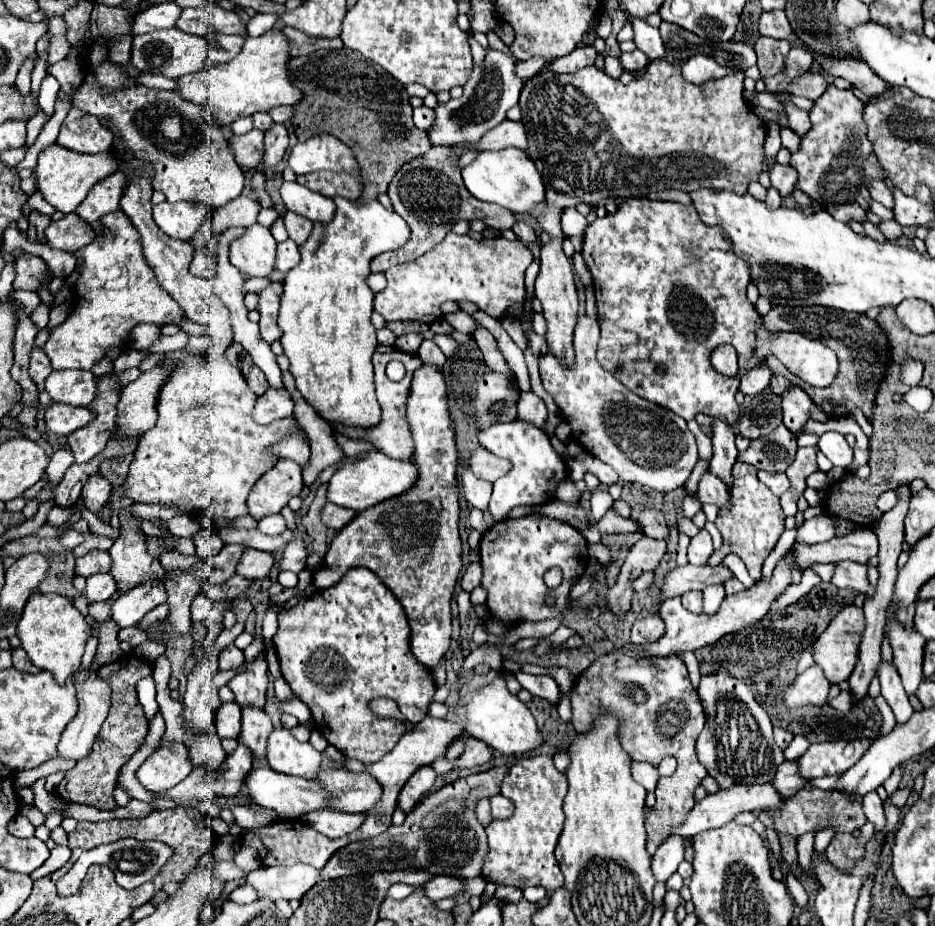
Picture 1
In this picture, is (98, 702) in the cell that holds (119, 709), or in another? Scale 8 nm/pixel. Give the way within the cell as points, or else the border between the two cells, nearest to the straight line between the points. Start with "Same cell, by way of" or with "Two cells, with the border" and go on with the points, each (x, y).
Two cells, with the border (88, 756), (92, 751), (94, 742), (98, 739), (102, 724), (109, 712), (111, 688), (108, 686), (108, 683), (101, 681), (97, 677), (99, 667)

